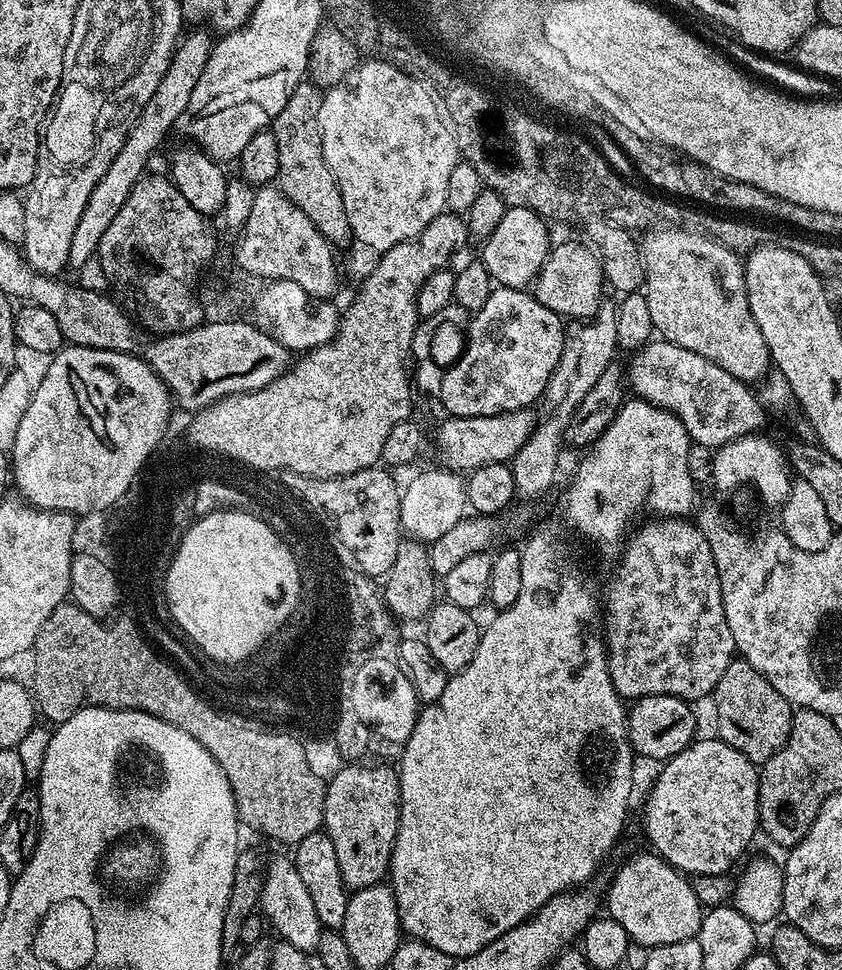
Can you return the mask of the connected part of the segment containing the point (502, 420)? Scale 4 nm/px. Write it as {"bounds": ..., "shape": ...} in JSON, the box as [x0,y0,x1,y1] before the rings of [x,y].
{"bounds":[436,408,538,470],"shape":[[[532,408],[517,412],[503,412],[497,416],[454,416],[436,432],[436,448],[443,467],[449,470],[471,470],[487,464],[503,464],[522,450],[522,446],[536,429],[538,416]]]}

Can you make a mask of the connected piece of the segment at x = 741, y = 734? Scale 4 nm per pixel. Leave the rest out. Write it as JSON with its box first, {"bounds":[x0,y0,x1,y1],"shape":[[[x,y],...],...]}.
{"bounds":[714,658,793,766],"shape":[[[733,658],[730,666],[722,674],[714,693],[716,700],[716,732],[734,750],[762,766],[786,742],[792,725],[793,705],[789,704],[774,686],[750,662],[743,658]]]}

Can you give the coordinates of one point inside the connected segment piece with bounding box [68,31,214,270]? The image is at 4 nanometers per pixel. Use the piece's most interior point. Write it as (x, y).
(169, 106)

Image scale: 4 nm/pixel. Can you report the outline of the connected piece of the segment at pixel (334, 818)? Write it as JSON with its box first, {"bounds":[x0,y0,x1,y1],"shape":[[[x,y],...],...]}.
{"bounds":[323,762,400,892],"shape":[[[348,762],[327,781],[323,831],[334,842],[342,882],[352,892],[374,887],[389,875],[400,825],[400,777],[395,767]]]}

